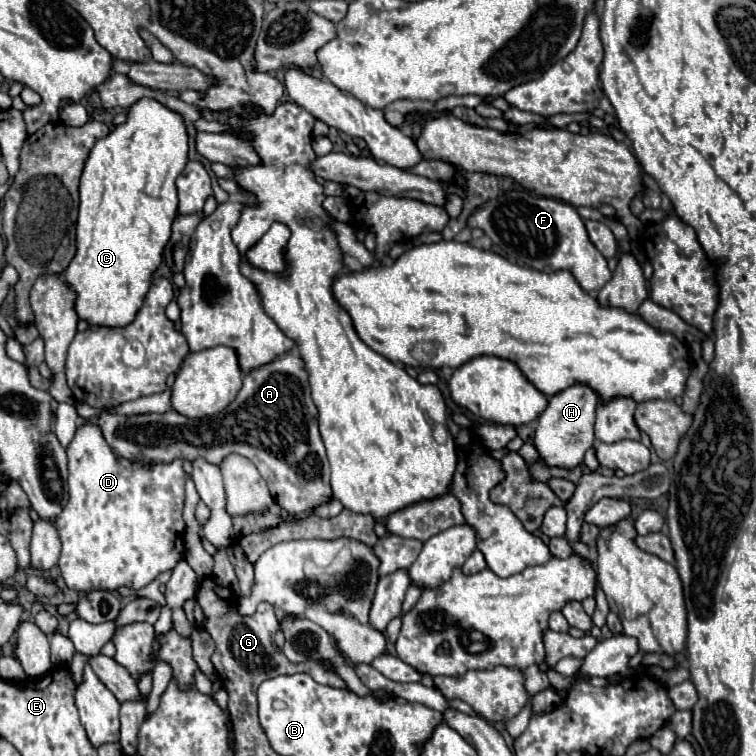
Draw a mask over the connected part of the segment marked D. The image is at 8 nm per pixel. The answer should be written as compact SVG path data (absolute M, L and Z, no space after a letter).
M85 422L83 426L77 428L75 438L67 446L67 458L69 458L69 502L57 516L57 532L63 544L59 568L65 578L65 584L75 592L115 590L119 586L143 588L161 572L173 570L185 554L183 462L175 460L171 464L143 466L119 460L107 446L99 426L95 426L93 422Z

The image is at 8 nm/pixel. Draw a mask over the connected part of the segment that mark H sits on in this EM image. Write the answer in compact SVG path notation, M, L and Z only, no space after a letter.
M573 384L567 390L551 396L549 406L539 416L539 426L535 432L535 448L541 454L543 464L559 466L559 468L575 468L583 462L585 452L593 446L595 434L595 410L599 404L599 396L587 384Z

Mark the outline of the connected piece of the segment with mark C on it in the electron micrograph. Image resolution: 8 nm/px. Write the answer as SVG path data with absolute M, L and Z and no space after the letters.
M155 98L137 100L127 114L127 122L99 140L81 174L81 204L77 220L77 254L63 272L63 282L75 292L75 312L91 326L127 326L151 286L151 276L163 260L163 248L171 238L171 224L177 216L175 180L187 164L189 134L183 116Z

